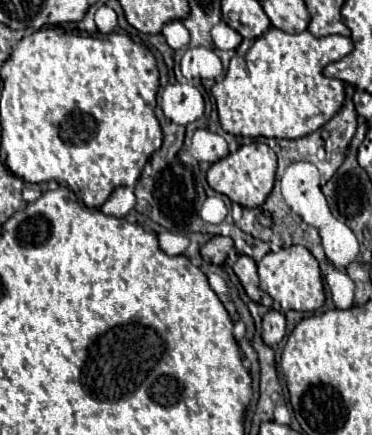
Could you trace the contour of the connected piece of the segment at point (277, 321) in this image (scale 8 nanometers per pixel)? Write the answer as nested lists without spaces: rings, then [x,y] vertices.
[[[269,309],[263,317],[263,341],[277,345],[285,337],[285,313]]]

